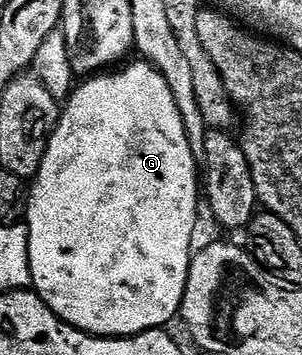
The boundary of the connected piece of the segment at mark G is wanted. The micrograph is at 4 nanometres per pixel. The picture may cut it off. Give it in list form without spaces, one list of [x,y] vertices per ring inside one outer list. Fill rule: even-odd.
[[[138,60],[132,64],[128,70],[116,69],[114,72],[100,72],[94,76],[88,77],[86,80],[74,87],[73,93],[66,99],[65,105],[62,107],[61,113],[57,118],[57,125],[52,129],[51,136],[47,140],[47,151],[43,153],[43,159],[39,165],[39,171],[35,173],[33,181],[29,186],[29,193],[25,198],[25,214],[27,210],[27,219],[25,225],[27,227],[27,239],[29,240],[29,268],[31,269],[31,286],[34,293],[48,308],[53,311],[56,316],[63,322],[68,322],[73,328],[83,330],[87,334],[94,334],[97,338],[129,338],[132,334],[143,334],[146,330],[157,330],[166,327],[166,322],[176,321],[177,315],[180,313],[183,305],[183,293],[187,287],[187,269],[191,266],[193,257],[193,249],[191,250],[191,237],[195,234],[195,217],[199,214],[199,206],[201,210],[201,178],[197,171],[197,160],[193,158],[191,152],[192,141],[187,137],[187,129],[184,128],[183,117],[176,108],[175,98],[172,95],[171,87],[167,81],[151,64],[145,60]]]

